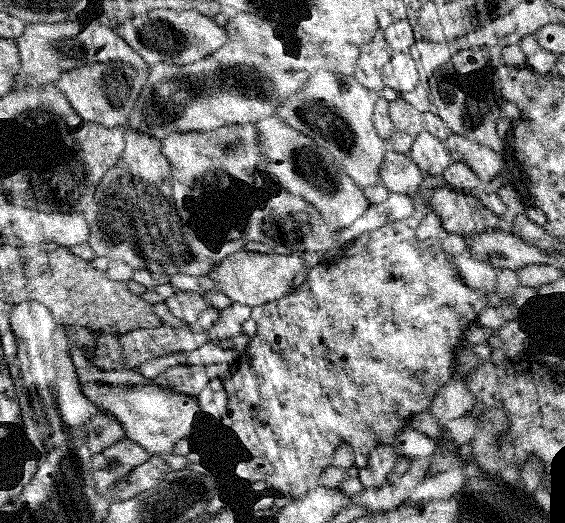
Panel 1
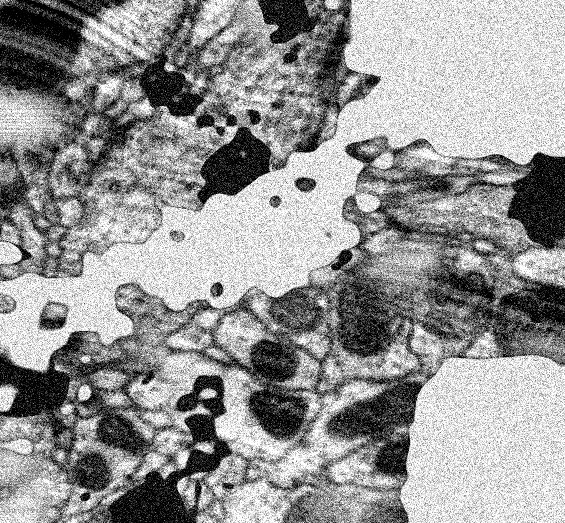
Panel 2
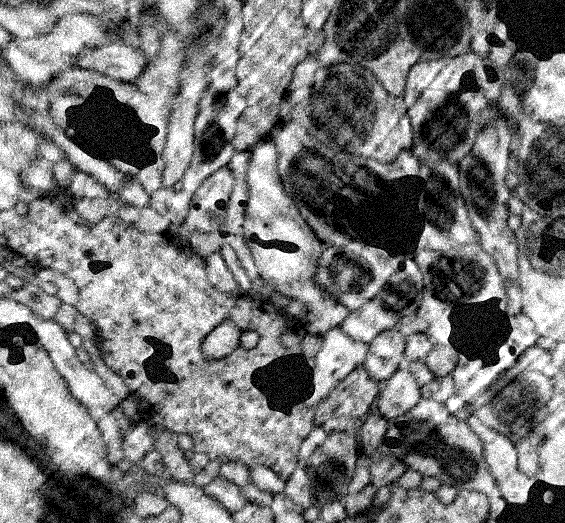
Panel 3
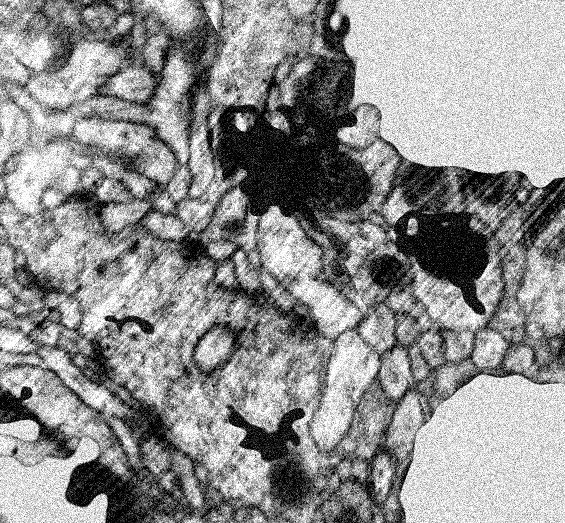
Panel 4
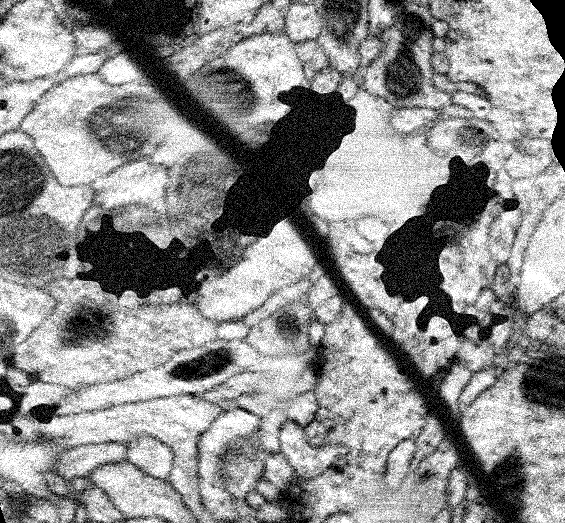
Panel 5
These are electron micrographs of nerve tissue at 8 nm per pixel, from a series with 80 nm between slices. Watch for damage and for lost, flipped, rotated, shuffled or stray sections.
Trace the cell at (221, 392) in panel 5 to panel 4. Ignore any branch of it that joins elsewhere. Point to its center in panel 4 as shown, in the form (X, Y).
(201, 165)

